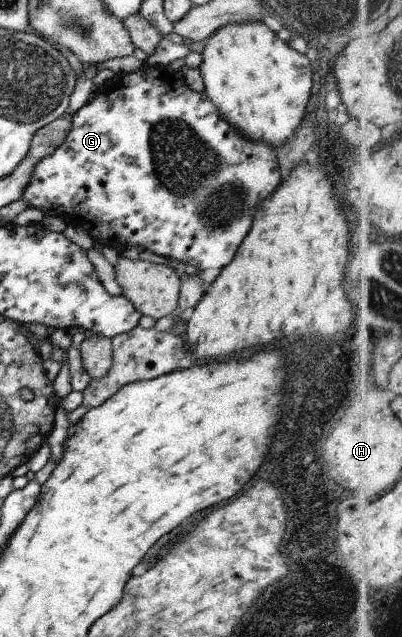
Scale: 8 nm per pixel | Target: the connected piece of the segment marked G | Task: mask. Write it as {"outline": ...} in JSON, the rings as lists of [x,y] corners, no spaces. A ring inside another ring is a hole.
{"outline":[[[143,64],[139,69],[132,73],[118,73],[110,81],[106,81],[90,98],[83,106],[76,110],[71,117],[71,128],[70,131],[66,134],[62,145],[59,145],[48,157],[41,159],[35,166],[31,175],[30,183],[26,186],[26,189],[23,189],[23,194],[19,199],[22,199],[26,202],[27,206],[35,207],[42,211],[43,215],[52,215],[60,217],[64,220],[65,225],[72,225],[72,227],[80,227],[82,231],[86,231],[93,241],[102,241],[102,243],[108,247],[113,247],[118,252],[121,252],[126,246],[136,246],[141,247],[143,250],[149,251],[150,253],[155,253],[160,257],[167,257],[170,259],[176,259],[176,261],[182,261],[182,263],[187,263],[193,268],[196,268],[198,272],[204,271],[204,269],[222,269],[222,266],[228,265],[234,257],[235,251],[237,250],[240,241],[244,239],[244,235],[248,233],[250,229],[250,217],[254,213],[256,203],[262,201],[262,197],[270,195],[278,183],[280,183],[280,172],[279,167],[276,165],[277,159],[275,156],[275,150],[270,144],[267,144],[263,141],[250,141],[246,139],[242,134],[237,134],[235,129],[227,123],[225,119],[221,118],[221,115],[218,113],[216,106],[204,95],[203,91],[193,91],[190,90],[184,80],[180,71],[174,71],[169,66],[148,66]]]}

